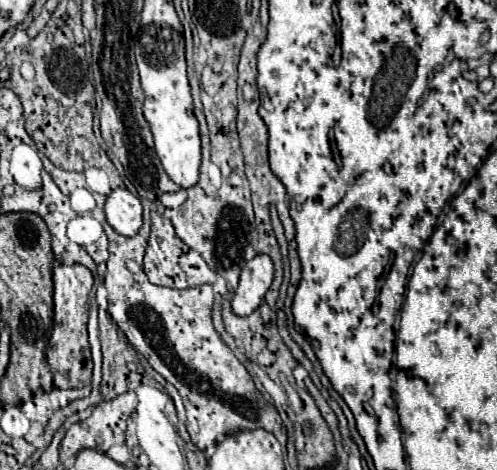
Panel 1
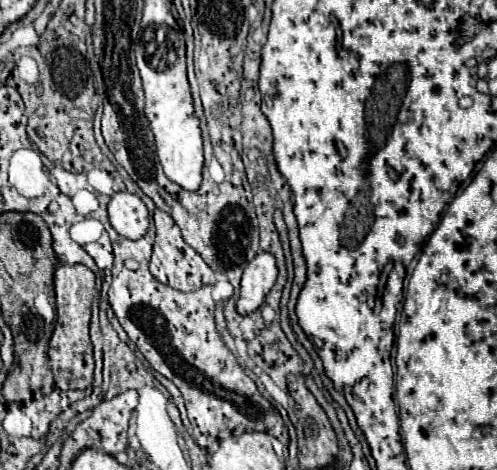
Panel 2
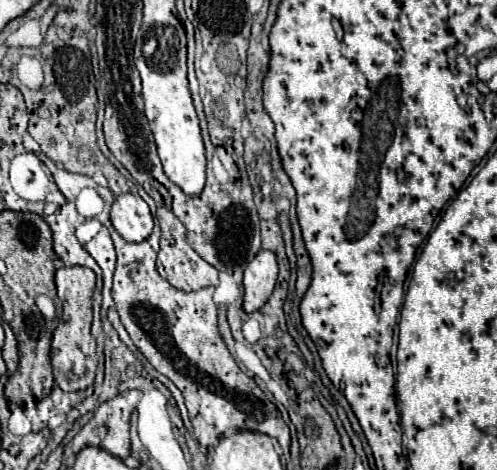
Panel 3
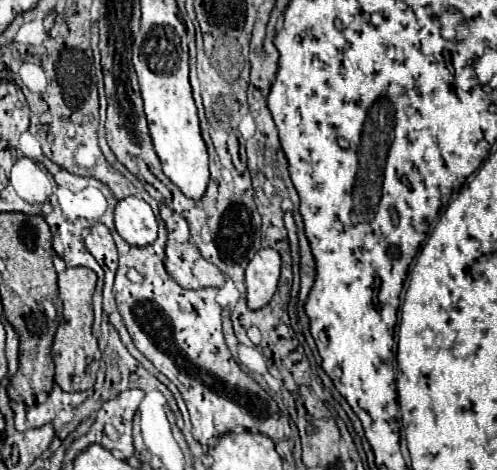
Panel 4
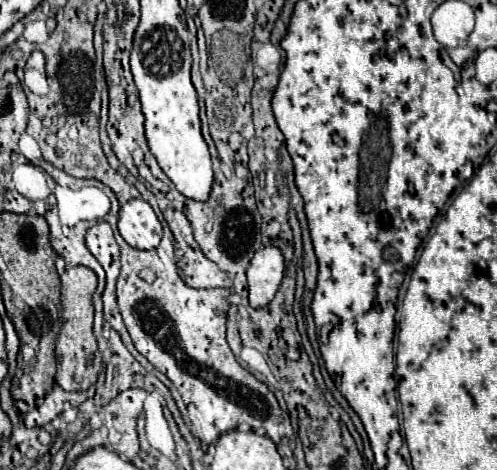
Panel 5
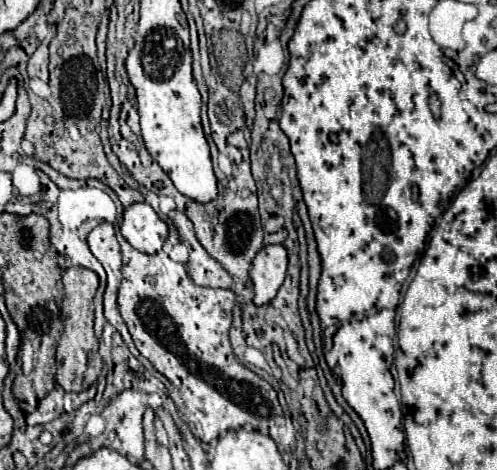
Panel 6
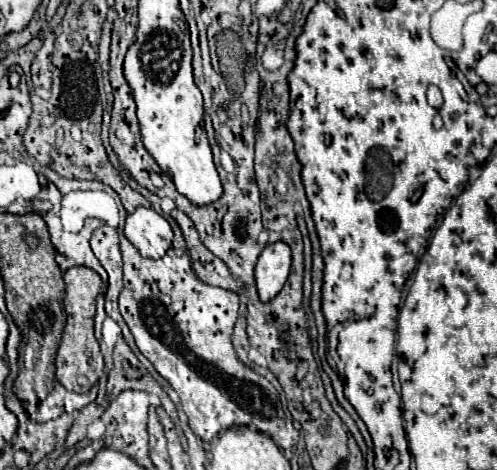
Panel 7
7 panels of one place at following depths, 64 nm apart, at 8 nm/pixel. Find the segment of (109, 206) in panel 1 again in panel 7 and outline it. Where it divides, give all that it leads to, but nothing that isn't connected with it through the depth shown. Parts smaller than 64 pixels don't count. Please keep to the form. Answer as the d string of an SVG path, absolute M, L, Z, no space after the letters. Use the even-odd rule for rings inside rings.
M136 208L134 214L128 214L126 218L126 224L124 224L124 236L136 246L136 250L144 256L144 258L162 258L168 248L172 246L172 240L174 240L174 232L170 228L170 224L152 208Z

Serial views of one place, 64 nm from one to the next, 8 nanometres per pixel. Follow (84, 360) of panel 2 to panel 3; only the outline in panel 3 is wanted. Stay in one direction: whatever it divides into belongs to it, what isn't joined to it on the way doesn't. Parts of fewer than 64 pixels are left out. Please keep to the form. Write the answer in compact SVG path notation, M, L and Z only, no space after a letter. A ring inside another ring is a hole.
M64 266L56 272L56 286L58 298L62 302L62 318L52 338L52 366L54 366L54 380L64 392L86 390L94 384L98 354L96 354L96 340L90 334L92 326L92 294L96 286L96 274L84 266Z

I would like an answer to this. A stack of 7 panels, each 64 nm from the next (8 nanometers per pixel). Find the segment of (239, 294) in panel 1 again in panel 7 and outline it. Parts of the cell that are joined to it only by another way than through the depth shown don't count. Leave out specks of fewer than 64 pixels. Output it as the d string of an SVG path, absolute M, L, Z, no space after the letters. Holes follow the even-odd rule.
M274 242L264 248L256 264L256 286L262 302L272 300L288 280L292 252L286 242Z

